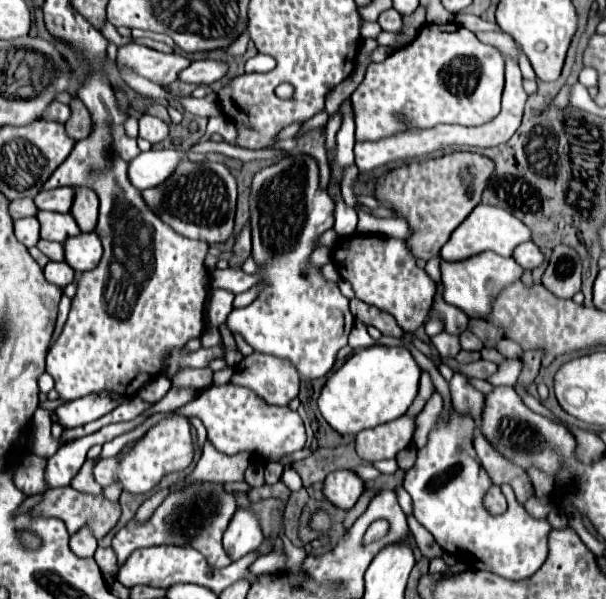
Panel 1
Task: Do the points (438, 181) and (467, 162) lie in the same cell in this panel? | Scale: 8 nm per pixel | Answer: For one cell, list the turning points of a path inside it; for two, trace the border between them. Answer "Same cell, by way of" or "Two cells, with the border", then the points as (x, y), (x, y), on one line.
Same cell, by way of (447, 160)

